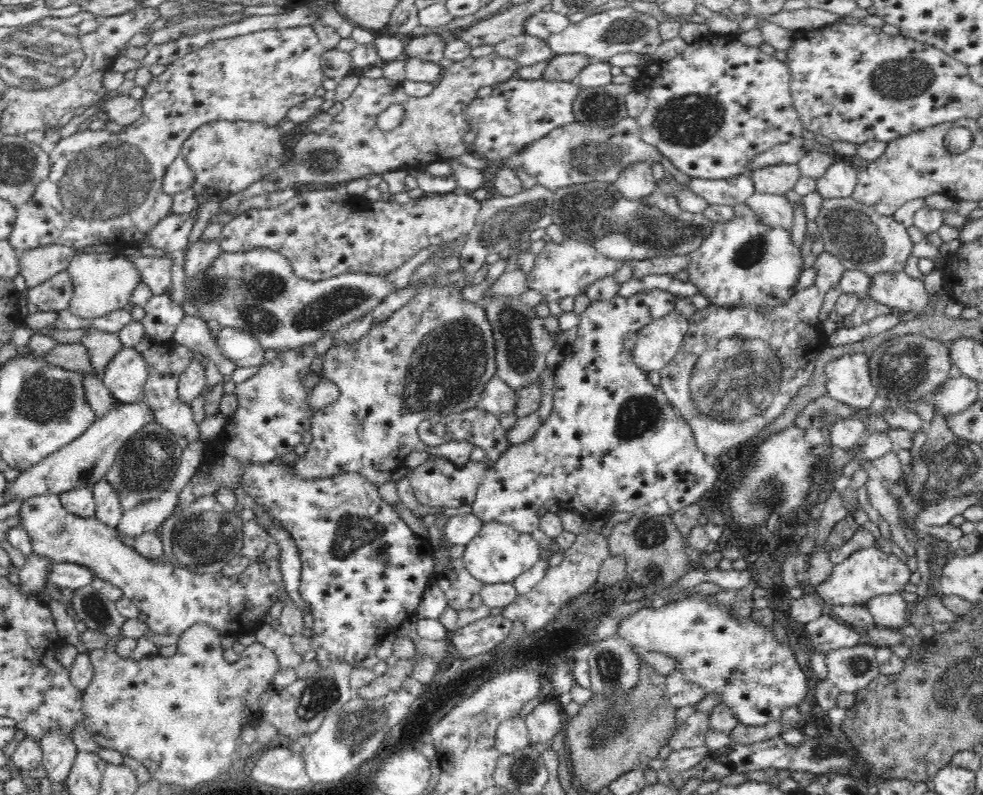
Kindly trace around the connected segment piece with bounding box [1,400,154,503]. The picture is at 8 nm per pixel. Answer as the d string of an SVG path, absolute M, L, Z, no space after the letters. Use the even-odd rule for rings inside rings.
M144 400L128 404L118 402L116 408L112 408L100 420L96 419L82 436L49 454L37 465L21 471L14 481L5 486L1 494L4 503L14 502L18 498L24 501L42 494L59 495L69 490L94 486L96 482L104 479L105 472L114 464L118 451L124 448L125 443L132 436L139 435L140 430L152 421L154 421L153 410Z

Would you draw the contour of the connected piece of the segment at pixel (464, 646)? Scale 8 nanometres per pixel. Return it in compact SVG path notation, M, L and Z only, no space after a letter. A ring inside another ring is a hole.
M488 615L450 634L449 641L458 650L462 660L488 654L510 636L512 621L504 615Z

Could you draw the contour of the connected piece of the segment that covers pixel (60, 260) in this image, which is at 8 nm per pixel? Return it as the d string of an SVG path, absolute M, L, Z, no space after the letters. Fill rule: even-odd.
M63 245L26 250L19 258L19 274L26 279L27 289L35 288L34 286L42 285L46 280L67 270L77 254L77 249Z

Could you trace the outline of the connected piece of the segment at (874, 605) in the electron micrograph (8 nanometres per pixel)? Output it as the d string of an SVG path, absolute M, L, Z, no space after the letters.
M900 593L874 596L864 603L880 628L899 629L906 625L906 601Z

